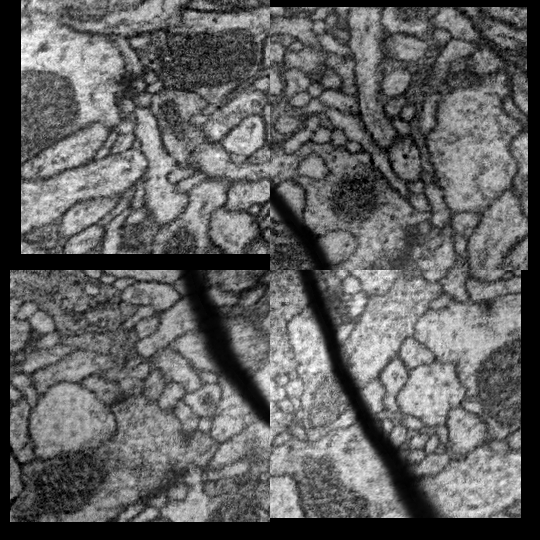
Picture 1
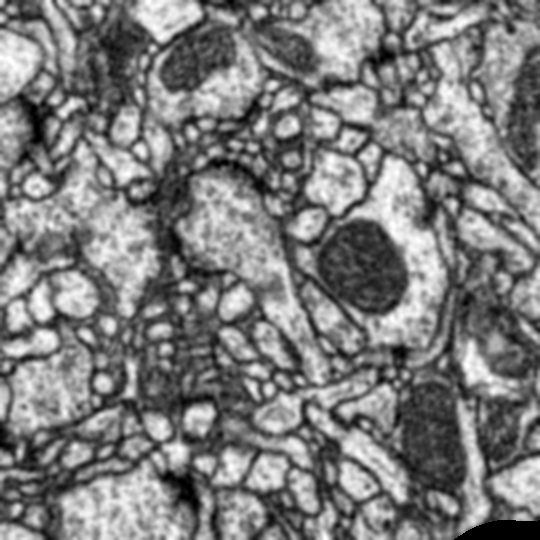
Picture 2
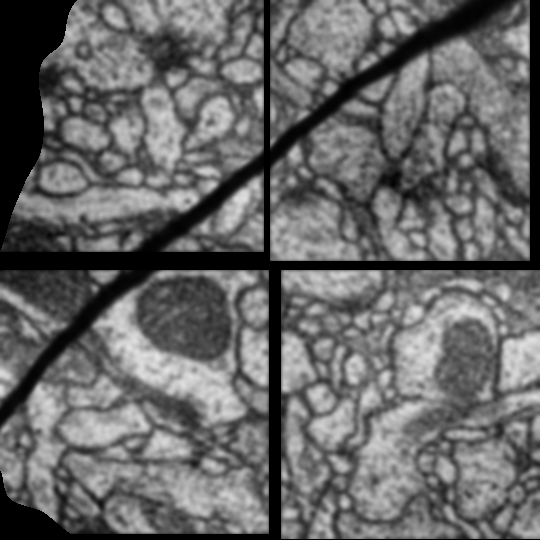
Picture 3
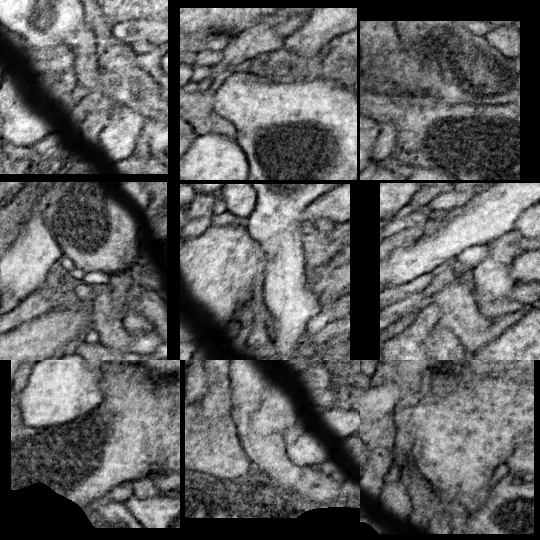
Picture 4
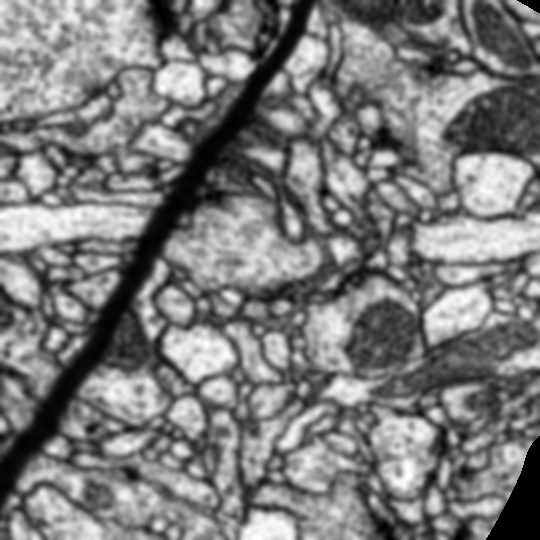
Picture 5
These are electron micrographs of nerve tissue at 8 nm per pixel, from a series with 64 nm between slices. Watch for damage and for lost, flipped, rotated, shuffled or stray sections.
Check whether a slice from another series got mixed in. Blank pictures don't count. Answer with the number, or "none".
none

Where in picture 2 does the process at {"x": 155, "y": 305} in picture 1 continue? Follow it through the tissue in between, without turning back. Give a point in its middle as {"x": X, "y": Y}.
{"x": 124, "y": 127}

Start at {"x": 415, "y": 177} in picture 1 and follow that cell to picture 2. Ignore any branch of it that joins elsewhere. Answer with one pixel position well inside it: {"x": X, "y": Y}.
{"x": 76, "y": 454}

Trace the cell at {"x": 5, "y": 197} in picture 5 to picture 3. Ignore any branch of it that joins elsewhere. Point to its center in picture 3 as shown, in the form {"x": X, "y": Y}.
{"x": 107, "y": 163}

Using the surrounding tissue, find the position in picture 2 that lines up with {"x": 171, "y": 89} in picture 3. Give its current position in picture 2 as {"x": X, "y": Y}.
{"x": 216, "y": 459}

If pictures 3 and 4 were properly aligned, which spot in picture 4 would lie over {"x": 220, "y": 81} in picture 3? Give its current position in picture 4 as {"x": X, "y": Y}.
{"x": 403, "y": 375}

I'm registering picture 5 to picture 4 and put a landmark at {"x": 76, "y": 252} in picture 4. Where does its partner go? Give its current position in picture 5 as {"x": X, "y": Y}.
{"x": 405, "y": 305}

